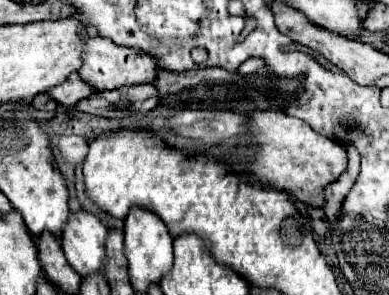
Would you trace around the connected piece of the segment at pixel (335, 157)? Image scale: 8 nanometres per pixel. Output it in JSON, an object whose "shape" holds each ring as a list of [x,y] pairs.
{"shape":[[[278,111],[252,113],[248,127],[252,129],[250,137],[258,139],[258,153],[250,167],[252,177],[286,193],[294,193],[298,201],[310,207],[322,207],[326,203],[324,187],[338,181],[348,169],[346,147],[316,133],[308,123]]]}

